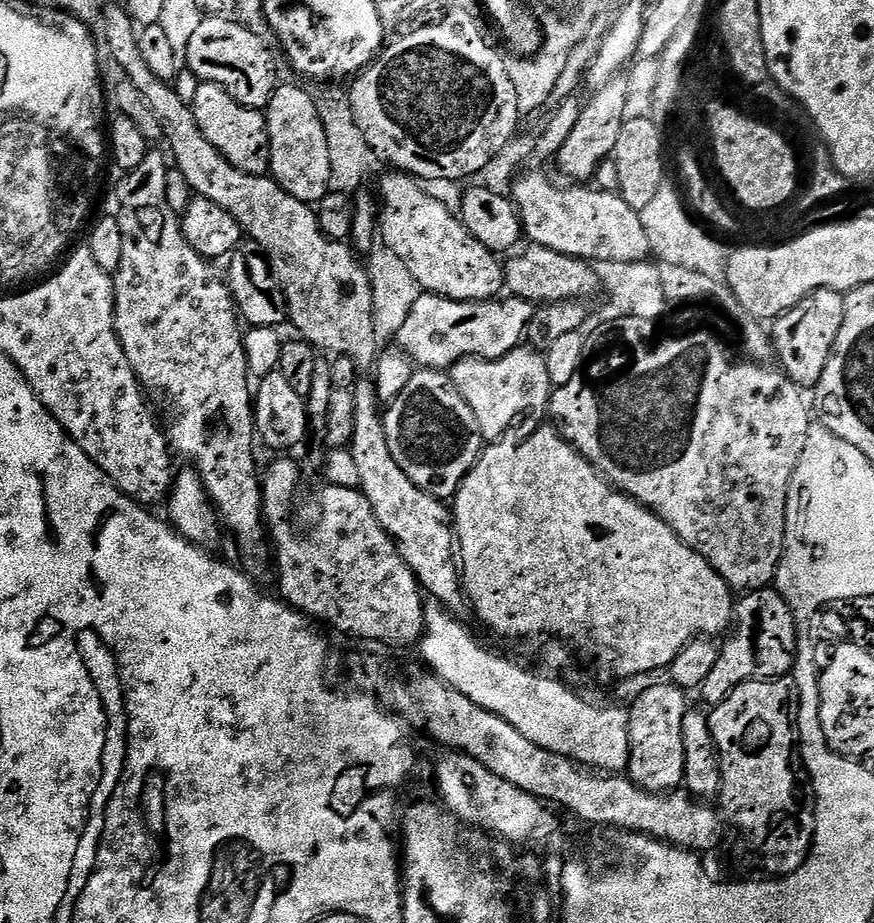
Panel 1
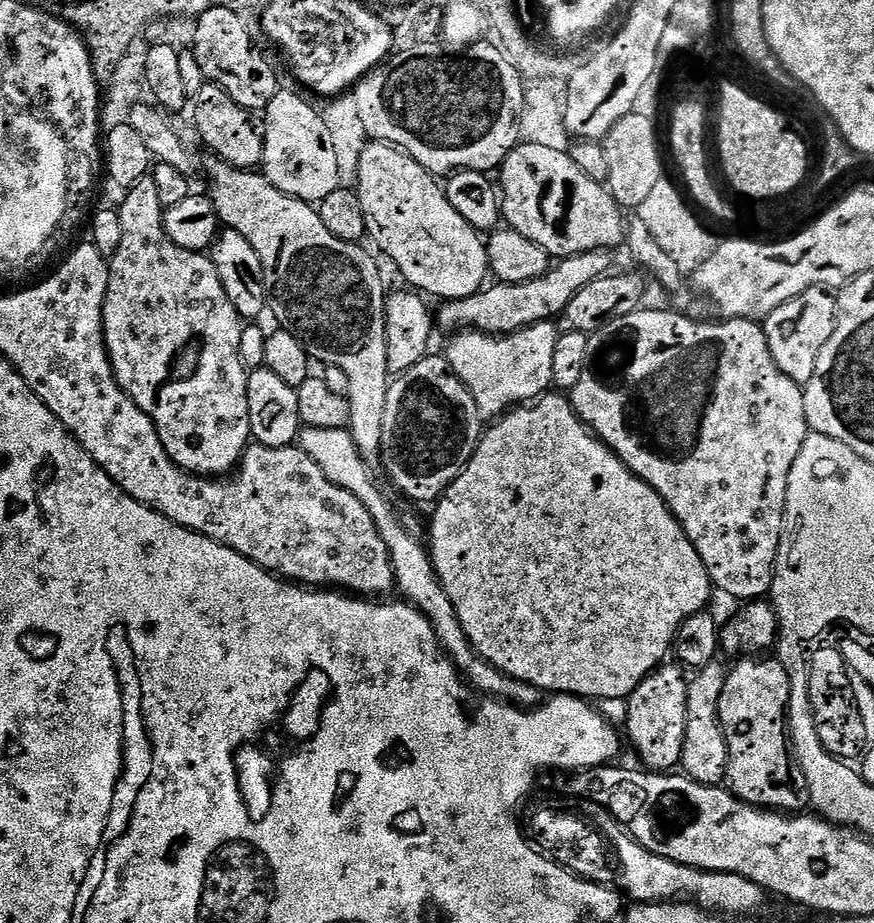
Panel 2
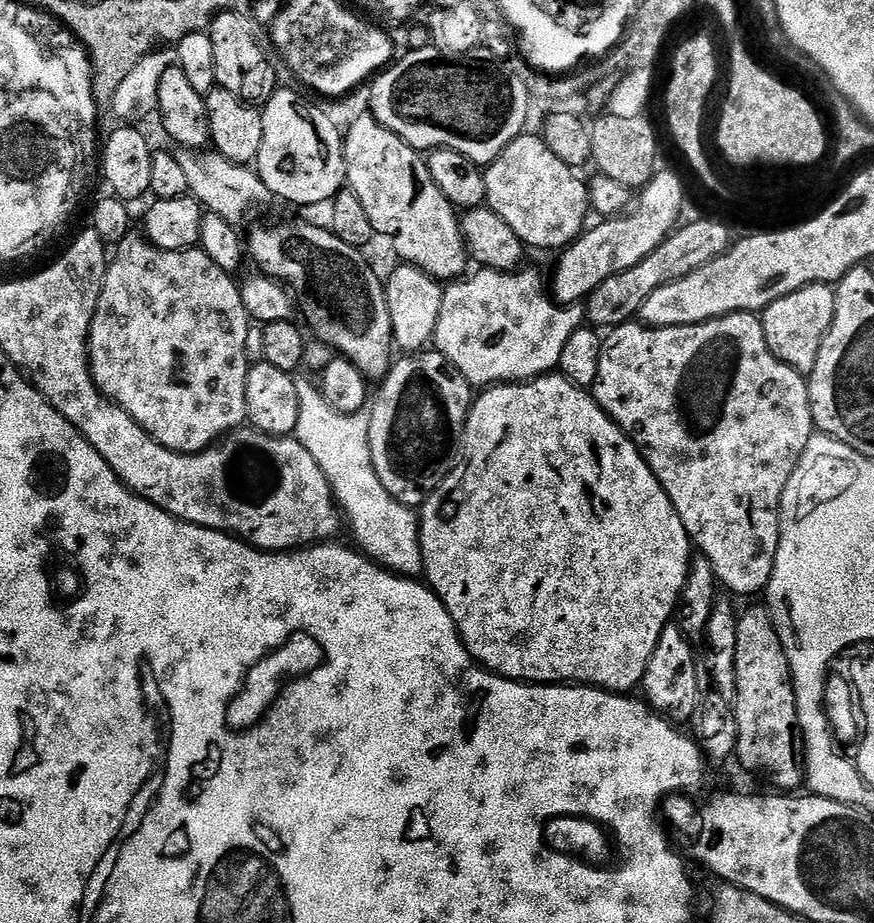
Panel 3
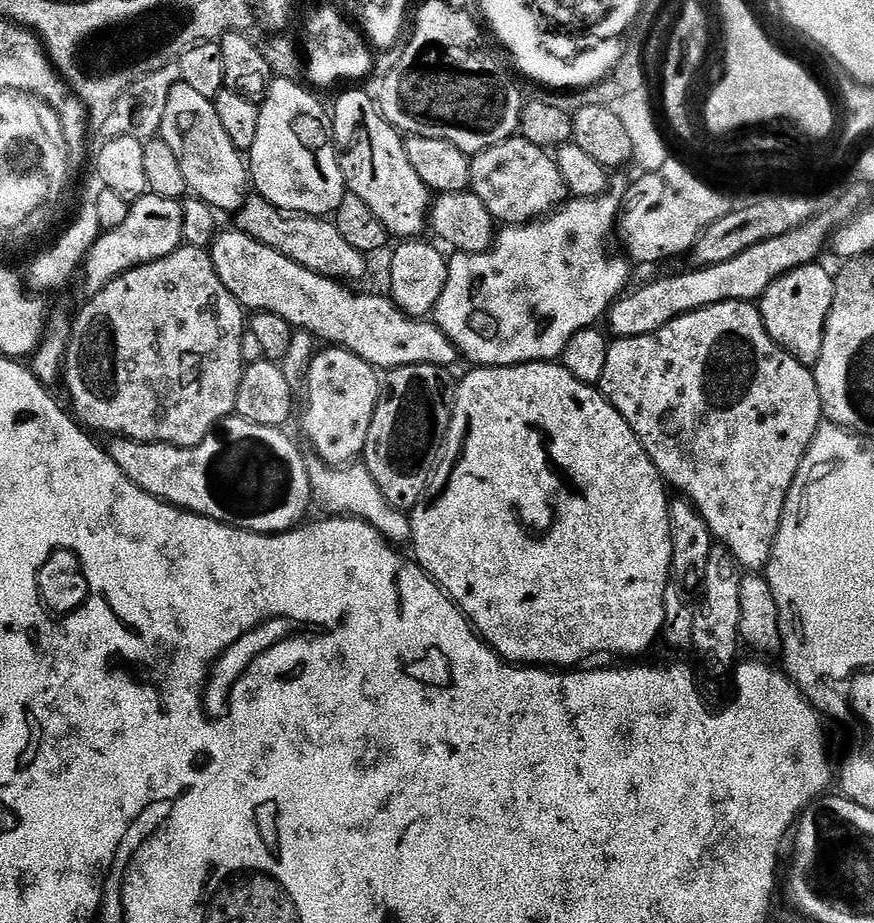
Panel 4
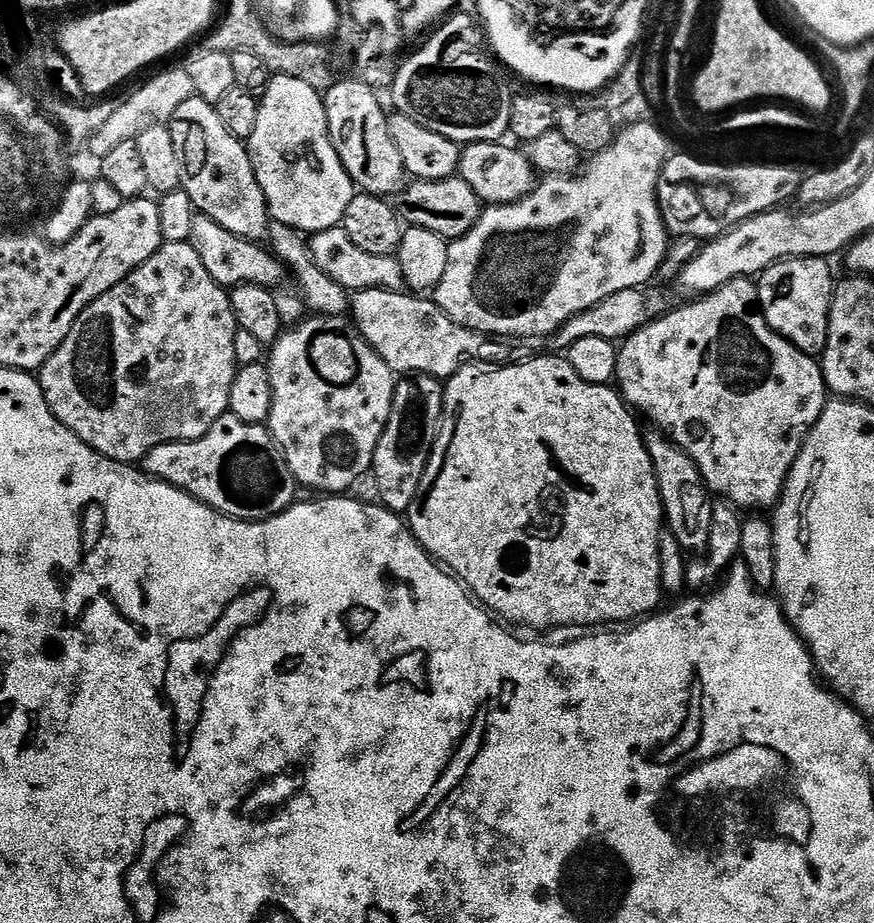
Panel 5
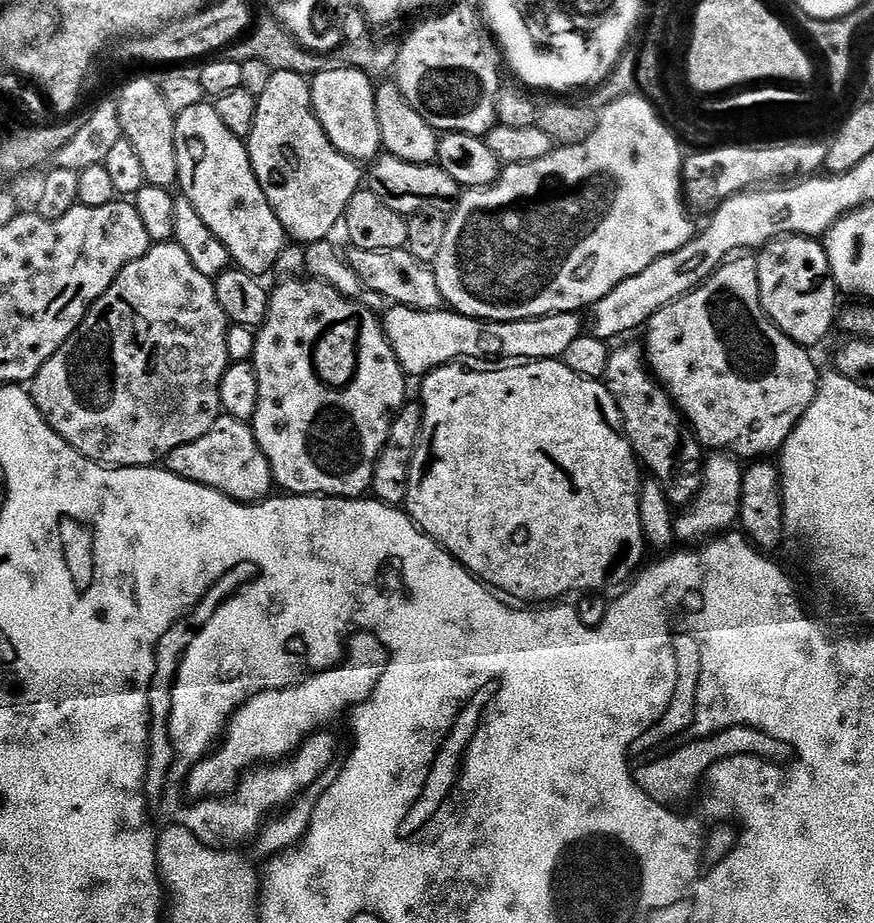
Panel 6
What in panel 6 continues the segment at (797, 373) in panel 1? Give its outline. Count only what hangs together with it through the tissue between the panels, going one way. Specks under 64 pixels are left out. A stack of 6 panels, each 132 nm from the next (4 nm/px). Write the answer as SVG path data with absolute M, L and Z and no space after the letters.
M785 236L764 245L756 265L764 313L795 344L815 349L815 344L822 343L831 334L832 323L838 320L838 289L823 243L810 236Z

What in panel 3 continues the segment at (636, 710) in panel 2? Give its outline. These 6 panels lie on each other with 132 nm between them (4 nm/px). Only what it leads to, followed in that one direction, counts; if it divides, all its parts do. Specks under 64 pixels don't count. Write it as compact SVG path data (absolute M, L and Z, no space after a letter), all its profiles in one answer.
M670 622L662 630L658 646L654 646L654 654L650 654L650 662L646 666L642 681L643 699L652 711L659 712L673 722L691 721L696 715L696 706L702 695L698 656L692 652L695 652L694 646L688 641L686 634L682 634L679 626Z

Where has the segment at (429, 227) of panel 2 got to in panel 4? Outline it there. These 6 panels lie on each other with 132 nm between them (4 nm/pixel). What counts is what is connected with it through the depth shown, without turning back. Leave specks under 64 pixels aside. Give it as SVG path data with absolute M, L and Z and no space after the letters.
M363 90L342 93L336 100L336 109L333 107L330 115L332 138L336 141L336 155L340 158L340 169L344 175L347 191L362 198L362 202L366 202L366 206L370 206L370 210L378 214L378 220L382 222L382 226L386 226L389 237L423 237L424 228L426 232L430 224L430 193L422 178L418 178L414 166L410 166L410 158L404 149L405 137L384 117L379 103L371 101Z

